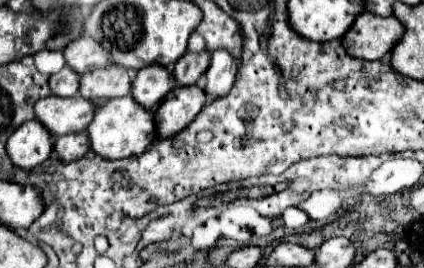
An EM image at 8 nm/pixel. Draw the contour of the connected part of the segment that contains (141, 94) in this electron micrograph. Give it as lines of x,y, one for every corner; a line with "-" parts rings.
152,65
152,67
144,67
138,71
136,79
132,81
130,95
134,97
136,103
140,103
144,109
150,111
174,87
176,87
176,83
170,75
170,69
160,67
160,65

